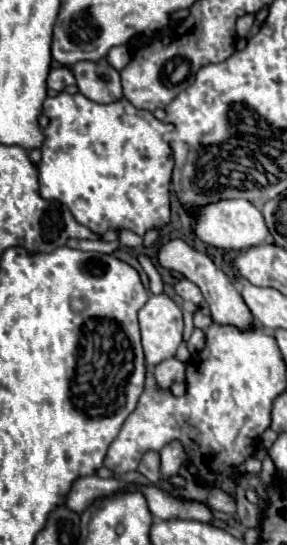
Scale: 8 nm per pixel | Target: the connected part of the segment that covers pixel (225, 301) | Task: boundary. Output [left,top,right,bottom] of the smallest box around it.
[158,238,254,330]

